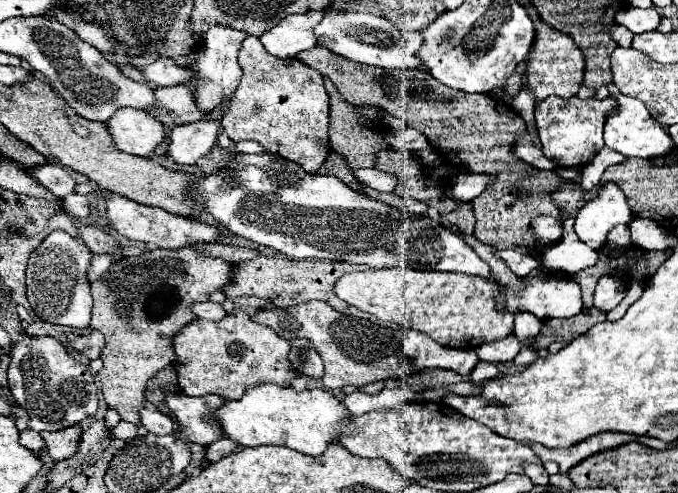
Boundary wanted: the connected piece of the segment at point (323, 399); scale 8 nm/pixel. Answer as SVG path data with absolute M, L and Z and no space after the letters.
M251 385L245 395L237 401L225 401L209 417L215 419L223 431L223 437L235 441L243 447L259 445L285 445L299 453L319 457L327 445L341 433L351 433L351 423L341 423L351 415L343 409L341 401L323 389L295 391L293 387L277 385Z

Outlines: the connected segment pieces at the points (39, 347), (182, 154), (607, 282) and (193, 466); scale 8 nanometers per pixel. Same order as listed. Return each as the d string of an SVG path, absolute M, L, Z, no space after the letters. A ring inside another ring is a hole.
M23 335L17 345L11 349L11 365L7 371L9 389L17 401L19 407L23 407L29 413L29 427L33 431L61 431L65 427L77 425L79 421L93 417L97 411L97 387L93 381L93 375L73 357L67 353L67 349L53 337L29 337Z
M211 119L175 127L167 145L167 157L177 165L195 165L197 159L213 149L219 129L221 123Z
M601 277L595 289L595 305L603 305L603 311L611 311L621 303L627 293L627 285L621 283L617 277Z
M191 445L191 463L189 463L187 469L185 469L187 475L193 475L193 473L201 467L203 455L205 455L205 449L203 449L201 445Z

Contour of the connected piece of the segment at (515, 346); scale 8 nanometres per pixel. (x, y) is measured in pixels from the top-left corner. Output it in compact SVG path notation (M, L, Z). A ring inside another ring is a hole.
M509 333L505 339L497 339L491 343L483 343L475 349L477 357L481 361L489 361L489 363L507 363L513 361L515 355L521 351L521 341L515 337L515 333Z

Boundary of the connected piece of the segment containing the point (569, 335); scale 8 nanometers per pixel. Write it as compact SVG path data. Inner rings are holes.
M591 309L591 313L579 313L575 317L569 319L551 319L551 321L543 321L543 327L537 335L537 345L539 347L549 347L551 343L559 341L559 343L571 343L575 337L587 333L593 325L605 321L605 313L599 309Z

